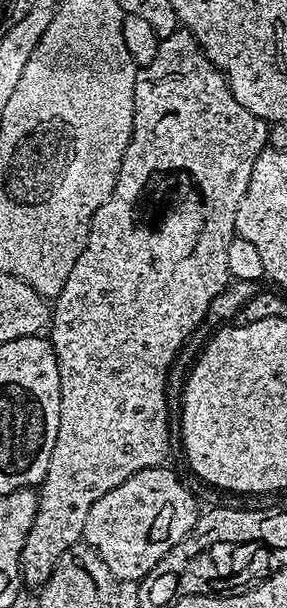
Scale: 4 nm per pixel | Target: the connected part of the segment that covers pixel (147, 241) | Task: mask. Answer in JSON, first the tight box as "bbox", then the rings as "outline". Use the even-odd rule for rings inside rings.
{"bbox":[21,30,269,586],"outline":[[[180,30],[173,33],[172,36],[162,37],[158,41],[159,49],[155,52],[155,57],[148,62],[147,65],[140,67],[135,73],[135,113],[133,114],[133,130],[129,138],[129,146],[125,150],[125,154],[121,158],[121,170],[117,174],[117,182],[113,186],[113,190],[109,194],[109,198],[97,210],[97,214],[93,214],[91,225],[89,226],[89,234],[85,246],[81,250],[81,254],[77,258],[77,262],[73,262],[73,270],[69,270],[69,278],[65,278],[65,286],[59,291],[59,295],[54,297],[53,307],[51,310],[51,318],[49,321],[49,339],[51,348],[55,351],[57,358],[57,366],[59,367],[59,389],[61,390],[61,418],[57,426],[57,442],[53,446],[53,458],[49,458],[49,470],[47,477],[43,479],[41,487],[38,489],[39,509],[33,518],[33,526],[29,530],[29,534],[25,538],[25,546],[21,554],[21,566],[23,567],[23,584],[35,584],[34,586],[42,586],[49,578],[49,574],[53,570],[53,566],[57,562],[57,558],[61,554],[65,554],[65,550],[69,550],[69,546],[80,543],[83,540],[83,531],[85,530],[85,517],[89,515],[89,506],[93,506],[93,502],[97,502],[97,498],[101,498],[101,494],[109,494],[109,490],[113,490],[113,486],[121,486],[121,482],[125,482],[133,474],[137,474],[141,470],[149,470],[150,468],[158,468],[164,463],[163,460],[167,456],[167,451],[171,448],[171,428],[173,432],[173,424],[167,421],[167,371],[171,368],[171,363],[179,356],[179,351],[183,348],[183,343],[187,340],[187,335],[207,320],[207,311],[210,303],[213,302],[217,294],[221,294],[227,285],[232,282],[229,274],[229,242],[233,242],[237,235],[235,231],[235,219],[237,218],[237,206],[241,206],[241,200],[245,198],[245,192],[249,190],[249,178],[253,174],[253,162],[257,162],[257,156],[261,154],[264,148],[269,144],[269,125],[267,121],[257,118],[257,114],[253,114],[249,110],[245,110],[245,106],[241,106],[241,102],[237,102],[237,98],[231,93],[231,87],[227,85],[227,77],[223,75],[223,71],[212,62],[208,56],[203,53],[203,48],[198,42],[191,37],[190,32]]]}

